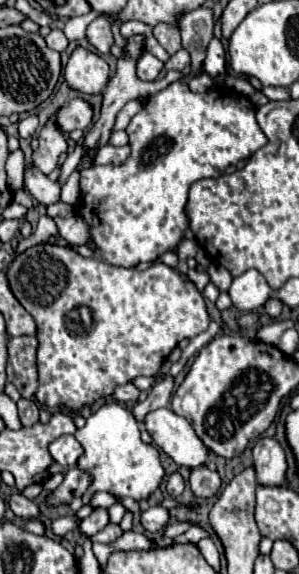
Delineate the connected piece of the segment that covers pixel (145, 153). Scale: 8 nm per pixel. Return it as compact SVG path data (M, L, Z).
M174 82L158 94L150 96L144 108L130 120L126 128L130 136L132 154L122 166L98 166L80 172L80 188L84 192L84 204L80 214L92 226L92 238L96 250L88 246L72 246L82 256L102 258L112 266L132 268L138 262L152 262L168 250L176 250L188 228L188 218L184 214L190 184L202 178L218 178L228 166L250 158L268 140L256 122L256 108L244 96L228 88L214 88L204 94L196 94L186 82Z

